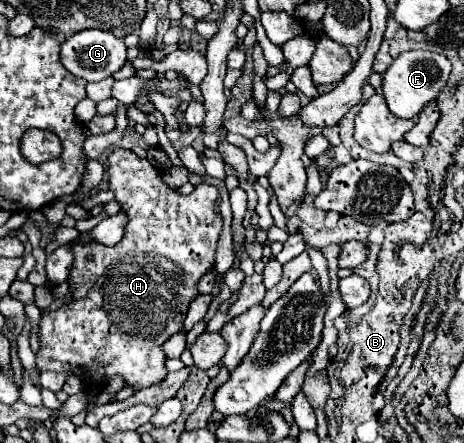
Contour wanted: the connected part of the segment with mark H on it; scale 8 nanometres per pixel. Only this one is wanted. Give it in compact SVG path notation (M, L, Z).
M124 148L110 152L106 162L108 188L114 192L114 200L120 204L120 210L128 216L128 222L124 224L124 236L114 246L104 246L96 240L88 244L72 244L74 262L68 276L72 300L40 318L40 348L36 352L36 366L42 372L54 370L78 376L86 390L94 388L98 392L106 390L114 376L122 376L124 386L132 386L136 392L140 388L158 384L168 374L164 366L166 354L162 344L172 334L180 332L188 304L198 296L198 280L210 268L214 268L214 250L222 232L222 216L214 212L218 188L212 184L200 184L196 186L196 192L180 194L162 180L154 164Z

